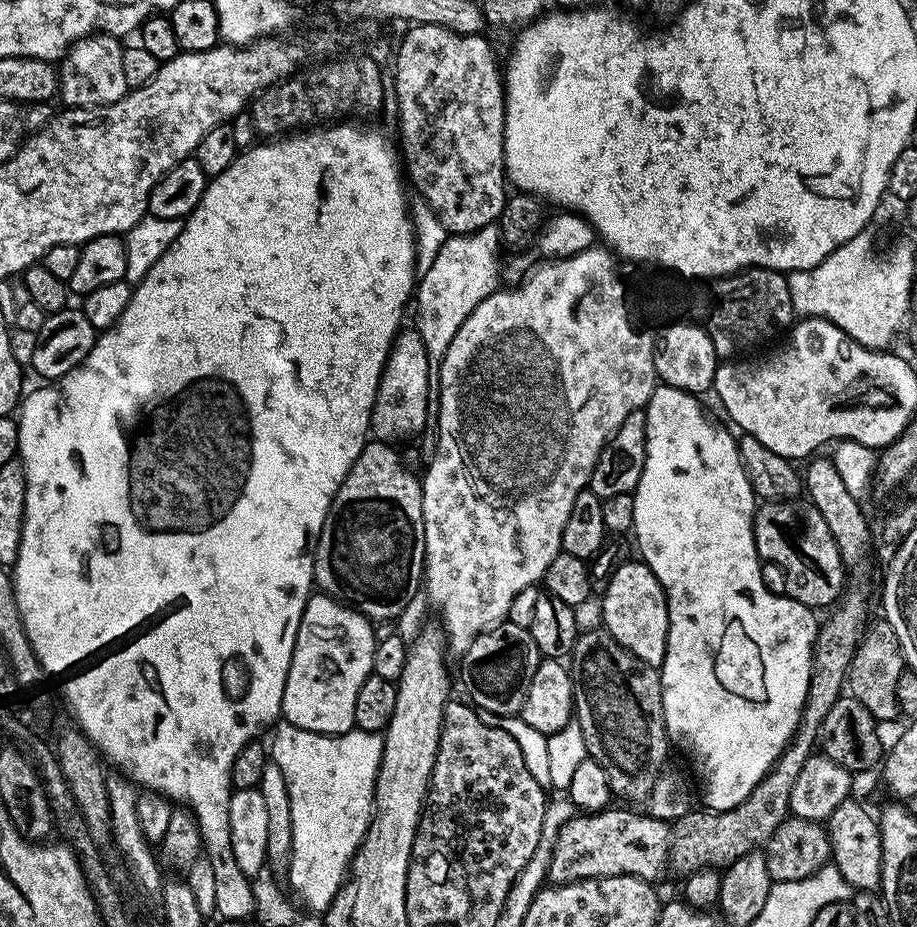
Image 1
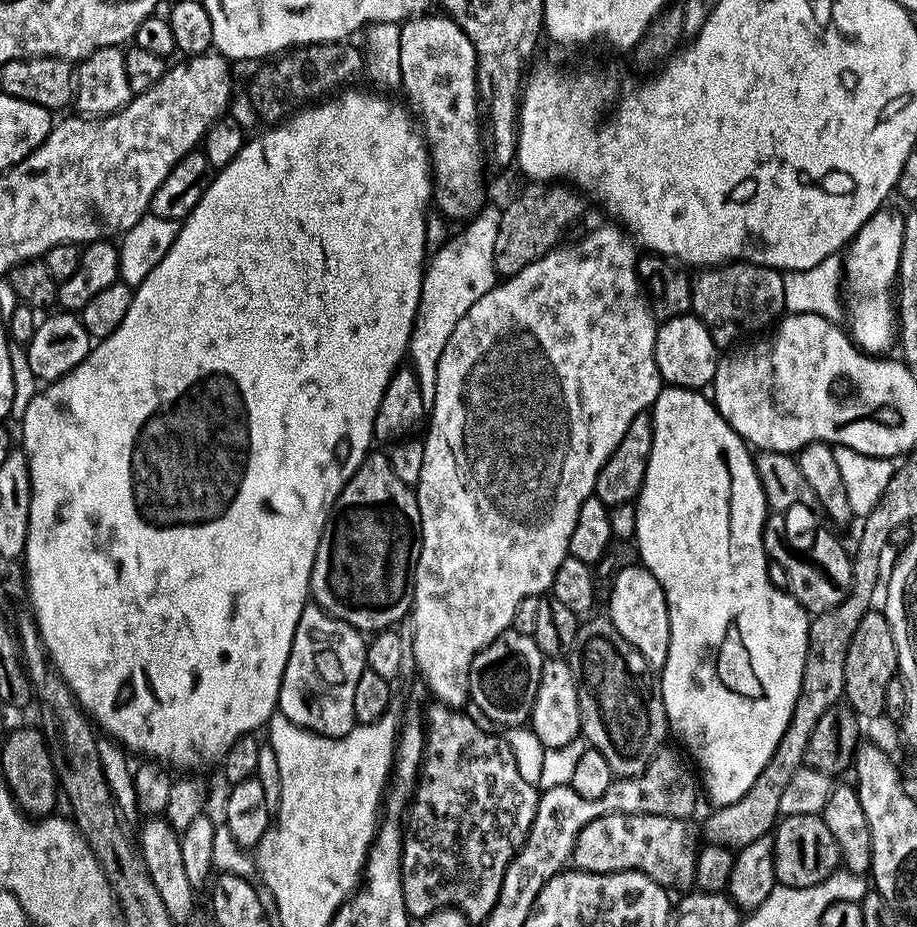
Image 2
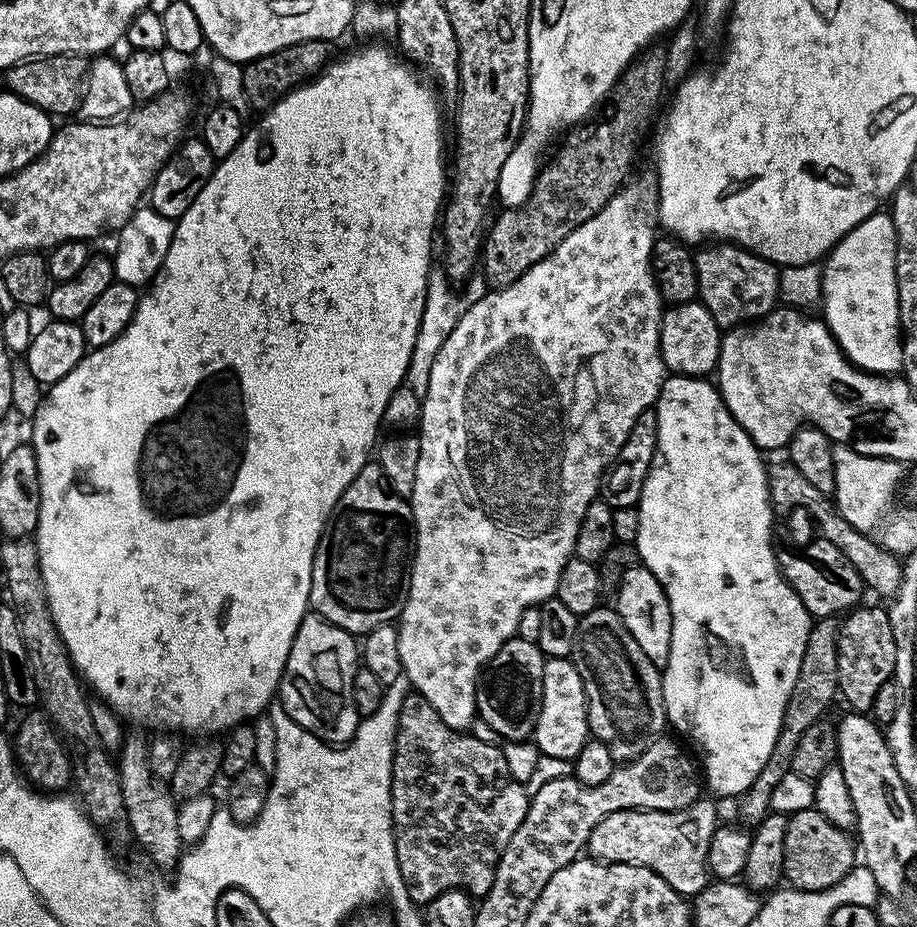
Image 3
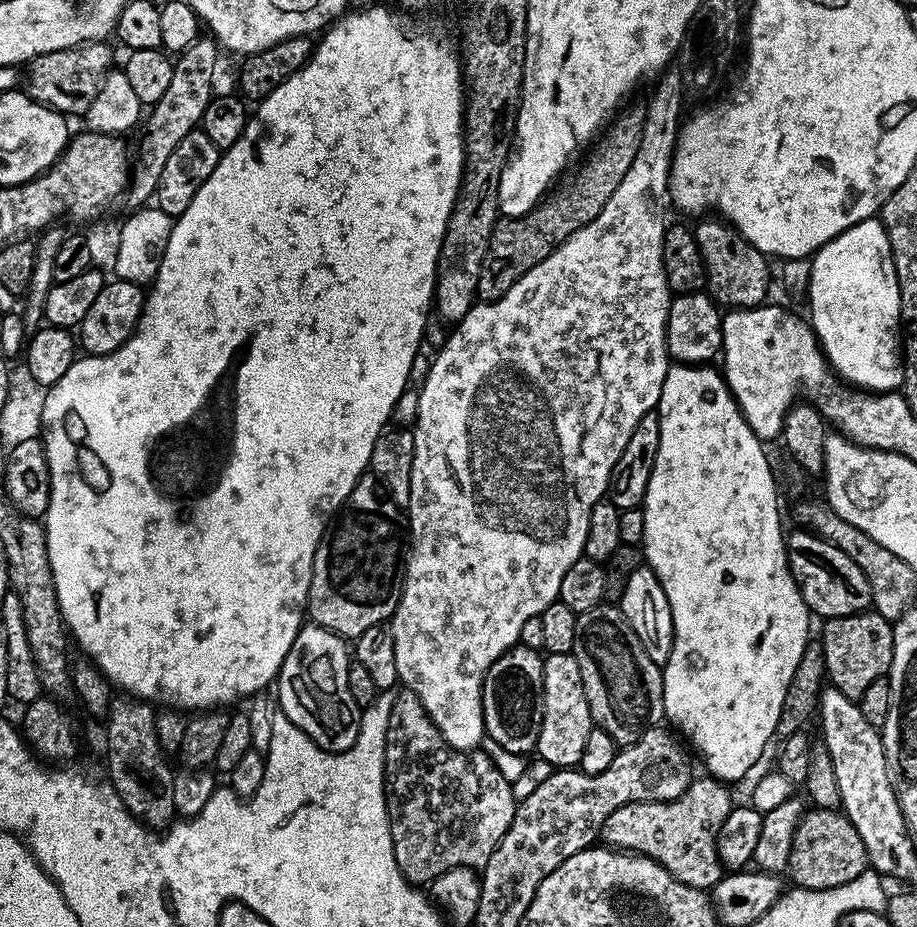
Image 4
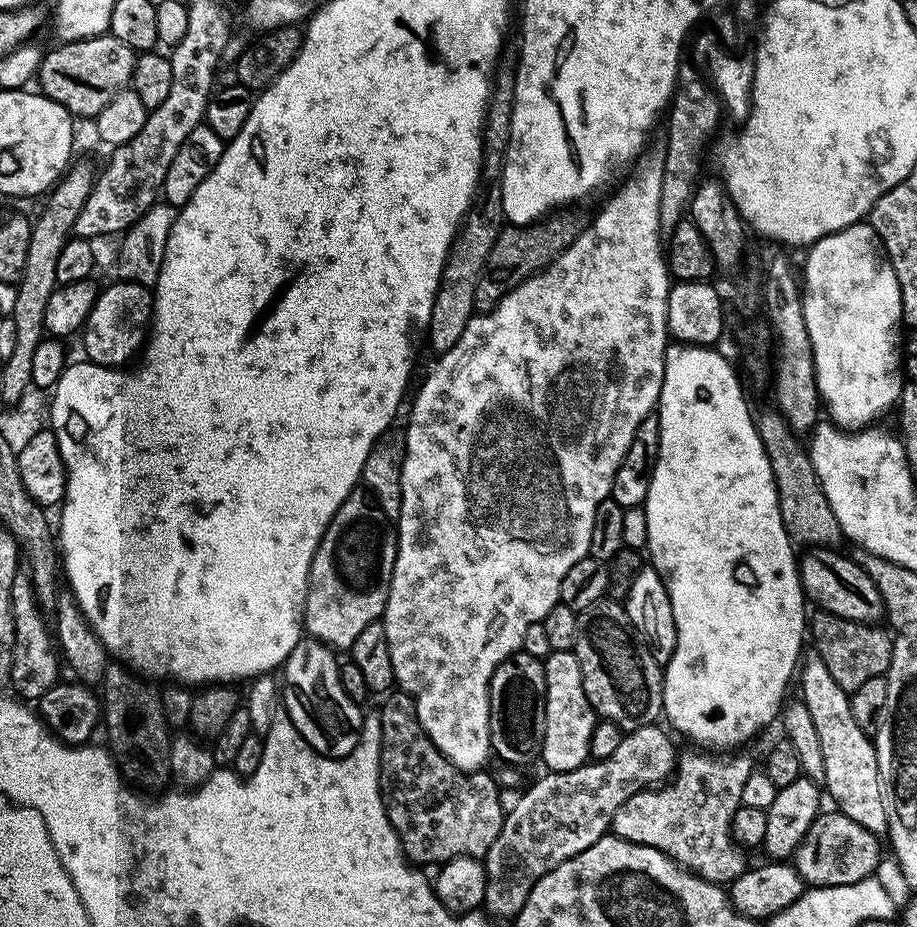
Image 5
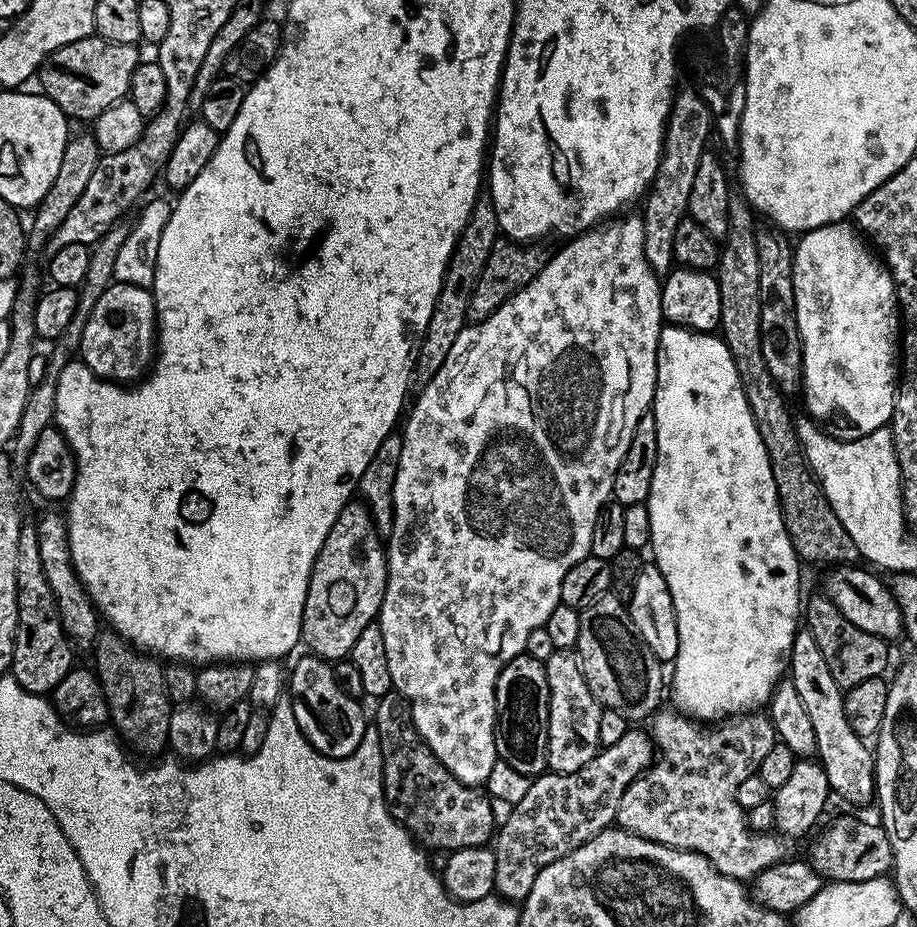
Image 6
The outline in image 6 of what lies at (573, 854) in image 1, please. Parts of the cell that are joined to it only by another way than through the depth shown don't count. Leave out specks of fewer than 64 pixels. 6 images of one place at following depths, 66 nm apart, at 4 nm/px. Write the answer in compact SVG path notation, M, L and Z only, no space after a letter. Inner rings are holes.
M664 706L652 713L650 717L650 725L651 724L650 735L658 755L655 757L652 767L649 768L643 776L636 777L634 783L629 784L627 790L622 794L622 798L618 802L615 823L623 828L624 831L632 832L635 836L646 838L650 842L665 844L666 846L677 848L683 852L697 852L698 854L702 854L719 872L741 882L751 882L755 880L759 872L766 870L771 864L777 864L778 861L785 859L786 852L784 852L783 844L785 841L781 839L779 835L773 834L772 832L754 831L748 824L746 812L743 808L740 808L735 798L735 791L738 790L738 786L740 786L746 778L753 776L757 769L759 769L762 758L766 758L766 754L770 754L772 747L778 743L776 728L772 725L767 715L741 714L738 716L730 716L709 726L707 723L693 720L692 717L684 715L683 712L677 710L675 707L669 706L669 708L667 708L667 706Z

